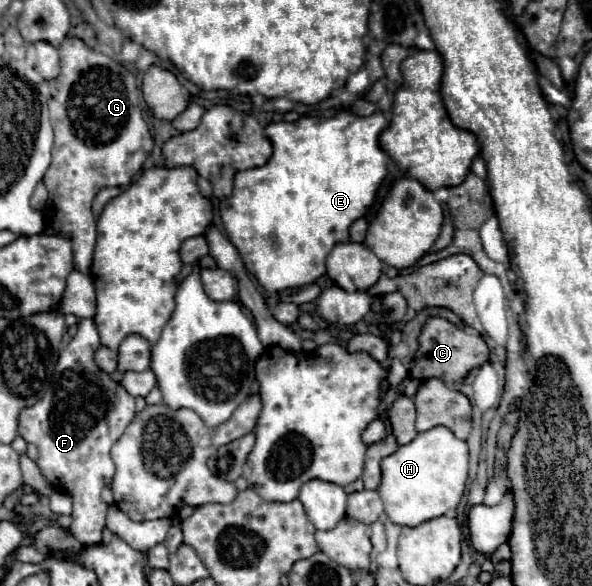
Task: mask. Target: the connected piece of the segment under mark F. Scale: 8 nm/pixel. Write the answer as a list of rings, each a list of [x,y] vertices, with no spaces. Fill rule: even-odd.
[[[81,319],[77,335],[59,353],[53,381],[45,397],[31,409],[23,409],[19,417],[19,435],[39,449],[37,465],[41,473],[53,487],[63,489],[73,497],[73,521],[69,533],[83,545],[101,543],[109,507],[101,499],[101,491],[111,483],[115,473],[109,451],[135,417],[135,399],[123,385],[113,383],[113,389],[107,389],[101,383],[101,369],[93,361],[97,349],[99,333],[93,319]]]

